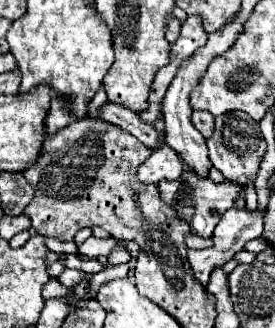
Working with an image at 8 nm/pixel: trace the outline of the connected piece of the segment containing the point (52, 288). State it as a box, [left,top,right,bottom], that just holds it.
[42,278,68,298]

